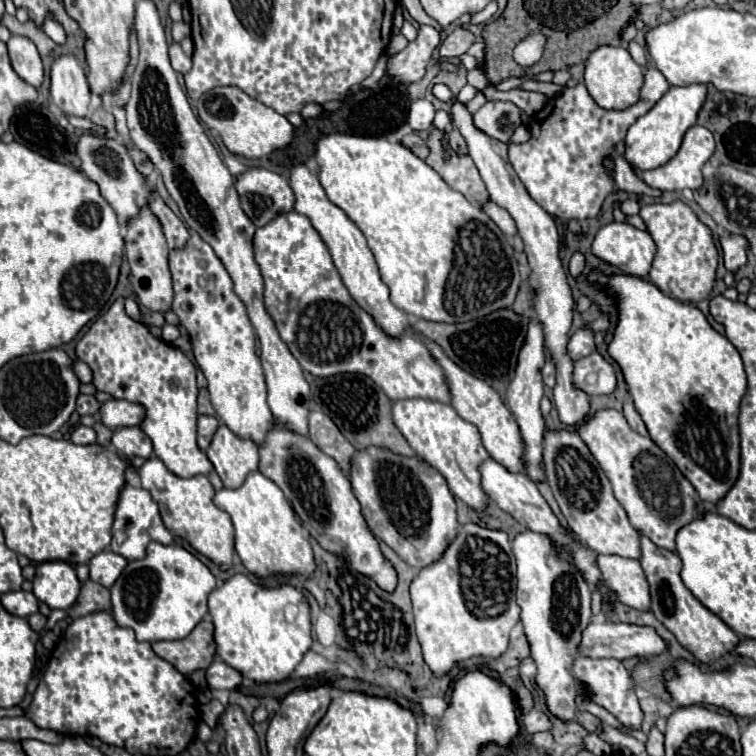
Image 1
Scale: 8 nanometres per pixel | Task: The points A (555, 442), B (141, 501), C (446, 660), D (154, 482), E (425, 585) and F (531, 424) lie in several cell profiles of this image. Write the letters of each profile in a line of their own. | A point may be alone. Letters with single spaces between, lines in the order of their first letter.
A
B
C E
D
F

